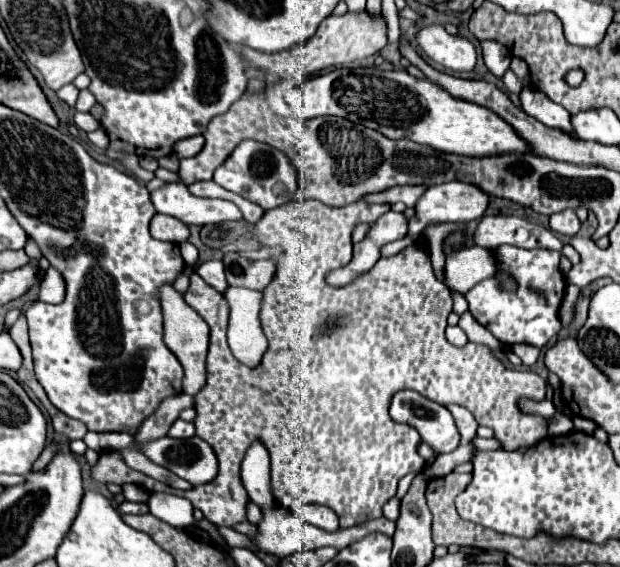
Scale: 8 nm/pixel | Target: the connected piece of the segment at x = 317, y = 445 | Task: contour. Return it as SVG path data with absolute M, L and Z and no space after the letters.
M305 200L305 202L287 202L283 206L277 206L273 210L267 210L265 216L261 218L261 222L255 226L255 238L261 242L261 246L289 246L287 248L287 254L277 258L277 264L279 264L279 270L275 274L275 278L271 280L271 284L263 290L263 304L261 304L260 310L260 323L267 340L269 340L269 348L261 360L261 364L257 368L247 368L243 366L241 362L237 362L233 358L233 354L229 352L229 346L227 343L227 326L229 321L229 305L227 300L223 298L223 294L219 294L217 290L213 290L197 272L191 274L191 284L187 288L187 292L183 294L183 300L209 324L209 352L207 352L207 382L205 382L205 388L201 388L197 394L195 394L195 428L197 428L197 434L209 442L213 446L215 452L219 452L219 474L213 478L213 488L211 488L211 482L209 484L203 484L203 486L193 486L191 490L187 492L181 492L179 496L183 498L189 498L189 502L193 504L193 508L199 508L203 512L203 516L217 524L217 526L233 526L237 522L247 521L246 507L249 501L247 491L243 484L241 484L241 474L239 474L239 466L241 466L241 460L245 456L247 448L255 442L255 440L261 440L267 450L269 450L269 458L271 458L271 492L273 492L273 498L277 500L279 506L293 506L293 504L323 504L323 506L329 506L337 516L339 516L339 522L341 522L341 528L349 528L349 526L355 526L355 524L363 524L367 520L373 520L373 518L381 518L381 508L383 504L395 496L395 488L397 488L397 482L413 472L413 470L419 470L425 460L417 454L417 446L421 444L421 436L415 428L407 426L407 424L397 424L391 420L389 416L389 402L391 402L391 394L395 394L397 390L401 388L411 388L411 390L417 390L419 394L423 394L425 398L437 402L437 404L459 404L459 406L465 406L467 410L471 410L471 414L475 416L475 420L479 422L479 426L487 426L495 432L495 440L499 440L501 448L503 450L513 450L513 448L519 448L519 446L531 446L535 442L539 442L541 438L547 436L547 424L545 424L545 418L539 418L539 416L527 416L523 414L519 408L517 408L517 398L519 396L529 396L533 400L543 400L545 398L545 392L547 392L547 382L537 376L537 374L531 374L531 372L525 372L525 370L511 370L507 368L501 360L497 360L491 352L489 346L485 344L475 344L475 342L469 342L465 346L453 346L447 342L445 338L445 326L447 326L447 316L451 314L453 310L453 296L451 292L445 292L447 286L441 284L437 278L435 278L435 272L431 268L431 258L429 258L429 252L425 248L419 248L419 246L409 246L405 248L403 252L399 252L397 256L391 256L391 258L381 258L377 262L377 268L371 268L369 272L357 276L353 282L345 284L345 286L329 286L325 282L325 276L329 274L329 270L335 270L335 268L341 268L345 264L349 264L351 260L351 253L353 253L353 244L351 242L351 232L357 224L361 222L367 222L371 224L373 218L375 218L375 210L389 210L391 206L389 204L367 204L367 202L355 202L355 204L349 204L349 206L343 206L343 208L333 208L333 206L327 206L323 202L317 202L317 200Z

